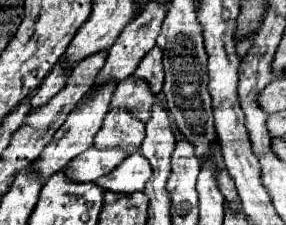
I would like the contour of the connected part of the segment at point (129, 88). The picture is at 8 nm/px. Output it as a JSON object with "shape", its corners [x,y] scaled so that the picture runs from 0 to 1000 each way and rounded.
{"shape":[[[469,333],[427,351],[392,431],[392,476],[434,476],[510,547],[531,476],[531,404],[517,387],[517,360],[497,360]]]}

